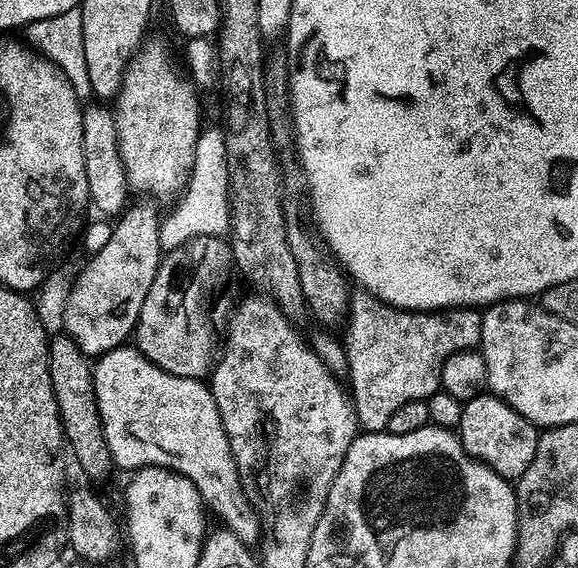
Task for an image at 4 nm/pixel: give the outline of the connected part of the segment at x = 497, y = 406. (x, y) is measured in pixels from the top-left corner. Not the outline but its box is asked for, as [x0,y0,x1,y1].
[457,394,541,482]

